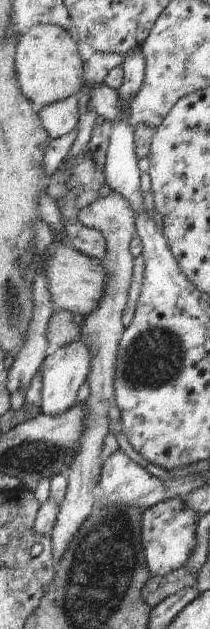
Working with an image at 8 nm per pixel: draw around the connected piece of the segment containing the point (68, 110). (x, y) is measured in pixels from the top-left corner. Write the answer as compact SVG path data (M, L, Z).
M76 97L45 106L38 114L48 136L59 139L77 128L79 108Z

